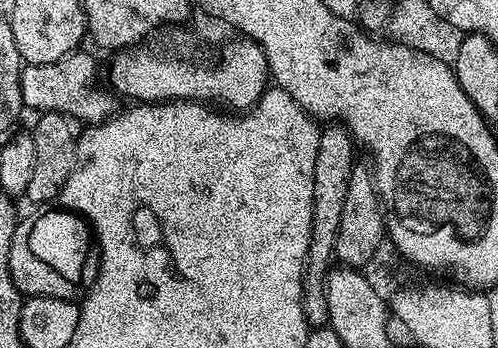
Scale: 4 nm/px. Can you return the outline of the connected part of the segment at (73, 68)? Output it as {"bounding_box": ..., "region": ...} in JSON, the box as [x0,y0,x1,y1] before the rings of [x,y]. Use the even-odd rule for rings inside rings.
{"bounding_box":[19,53,117,124],"region":[[[72,53],[53,64],[24,65],[19,81],[24,107],[28,111],[51,111],[63,114],[68,119],[81,120],[83,124],[101,122],[116,113],[117,105],[115,106],[114,102],[116,99],[106,89],[103,91],[91,86],[95,82],[95,62],[89,55],[83,53]]]}

